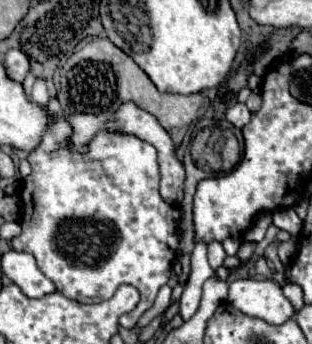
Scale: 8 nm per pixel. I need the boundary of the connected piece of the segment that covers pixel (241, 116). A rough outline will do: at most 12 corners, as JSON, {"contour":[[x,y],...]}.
{"contour":[[235,103],[227,111],[227,121],[245,127],[251,113],[245,103]]}

